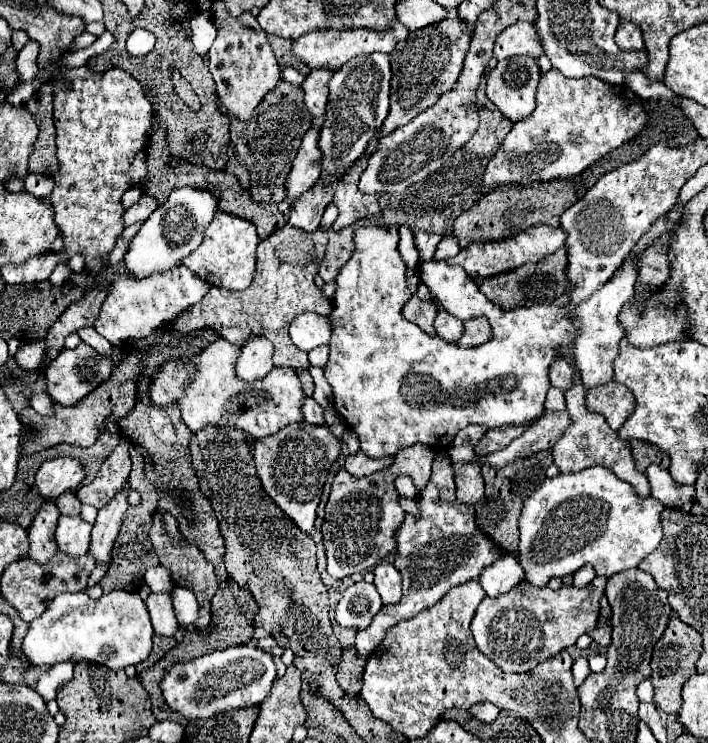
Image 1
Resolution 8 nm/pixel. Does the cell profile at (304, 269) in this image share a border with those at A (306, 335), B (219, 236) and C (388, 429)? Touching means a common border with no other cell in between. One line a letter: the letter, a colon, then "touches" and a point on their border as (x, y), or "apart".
A: touches (292, 321)
B: touches (252, 278)
C: touches (331, 307)

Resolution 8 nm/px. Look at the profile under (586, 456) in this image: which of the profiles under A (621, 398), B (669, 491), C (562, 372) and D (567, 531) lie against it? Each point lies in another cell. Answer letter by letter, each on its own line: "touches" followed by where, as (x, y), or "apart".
A: touches (597, 413)
B: touches (648, 483)
C: touches (572, 382)
D: touches (614, 475)

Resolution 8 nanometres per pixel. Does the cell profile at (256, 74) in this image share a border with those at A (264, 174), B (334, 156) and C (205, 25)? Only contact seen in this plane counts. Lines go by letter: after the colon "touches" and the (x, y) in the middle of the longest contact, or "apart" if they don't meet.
A: touches (258, 105)
B: apart
C: touches (216, 33)

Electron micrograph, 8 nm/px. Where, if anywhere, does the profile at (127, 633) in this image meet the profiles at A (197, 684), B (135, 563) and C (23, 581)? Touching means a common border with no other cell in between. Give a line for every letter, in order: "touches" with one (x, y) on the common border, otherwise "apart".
A: apart
B: touches (121, 589)
C: touches (52, 600)

